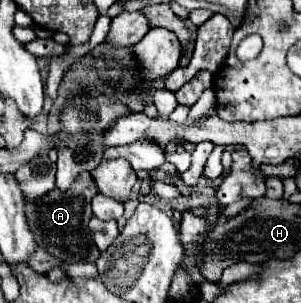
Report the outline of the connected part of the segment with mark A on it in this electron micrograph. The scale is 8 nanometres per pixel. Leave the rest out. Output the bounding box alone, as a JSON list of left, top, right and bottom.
[26,173,100,263]

